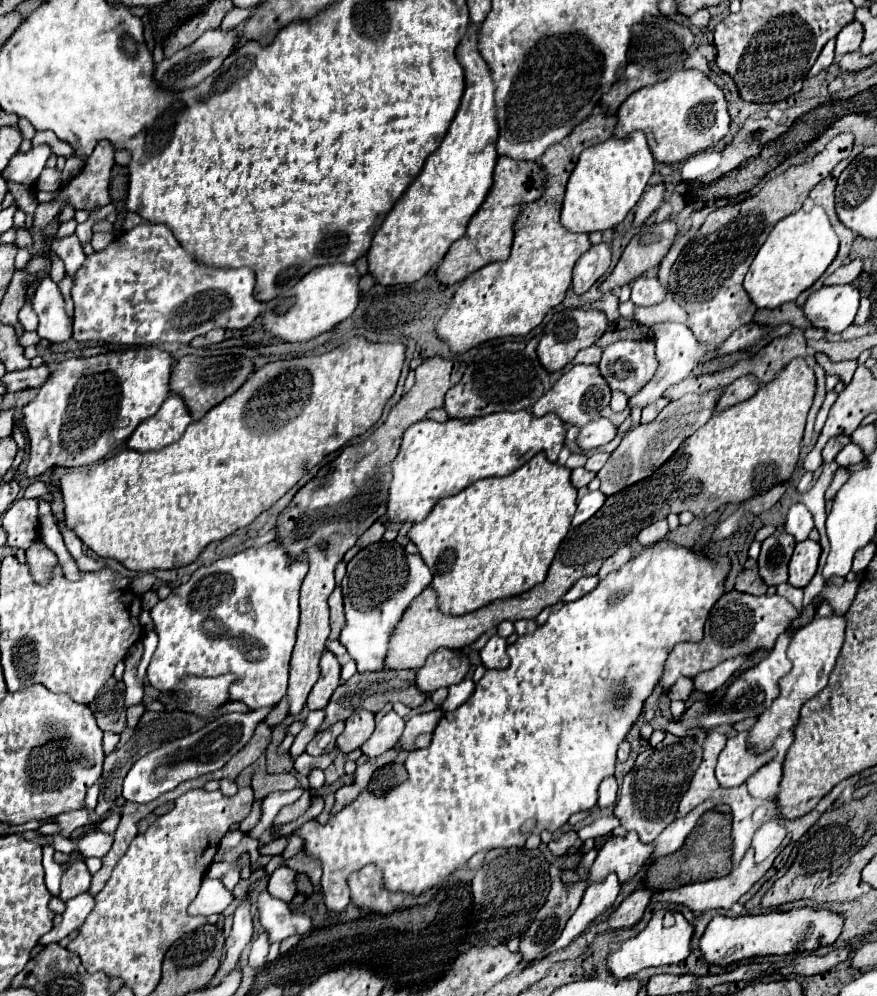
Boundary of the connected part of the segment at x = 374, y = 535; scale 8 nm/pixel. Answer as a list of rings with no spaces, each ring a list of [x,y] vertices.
[[[376,522],[376,524],[372,524],[372,526],[370,526],[370,528],[364,532],[364,536],[360,536],[360,540],[356,542],[356,546],[354,546],[352,550],[348,550],[348,552],[346,552],[344,562],[348,562],[348,560],[350,560],[350,558],[352,558],[356,552],[360,552],[362,548],[366,548],[368,544],[382,540],[384,532],[386,532],[386,524],[384,524],[384,522]]]

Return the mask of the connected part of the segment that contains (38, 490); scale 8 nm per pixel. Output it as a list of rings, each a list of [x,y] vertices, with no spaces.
[[[30,484],[24,492],[24,498],[36,498],[36,500],[46,500],[52,502],[52,494],[48,492],[46,484]]]

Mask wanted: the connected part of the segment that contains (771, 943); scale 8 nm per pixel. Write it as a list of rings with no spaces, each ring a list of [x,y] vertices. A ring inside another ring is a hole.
[[[794,908],[788,912],[766,912],[756,916],[716,916],[708,924],[700,950],[706,962],[728,966],[738,960],[768,956],[768,954],[790,954],[790,952],[812,952],[822,946],[830,946],[836,942],[844,926],[844,916],[834,910],[818,910],[818,908]]]

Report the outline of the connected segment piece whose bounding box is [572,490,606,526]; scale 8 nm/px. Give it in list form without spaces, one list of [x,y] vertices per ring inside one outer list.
[[[596,490],[596,492],[588,492],[588,494],[578,502],[578,510],[576,510],[576,514],[574,514],[572,526],[580,526],[580,524],[584,524],[590,516],[594,516],[594,514],[602,508],[604,500],[606,500],[606,496],[600,494],[598,490]]]

